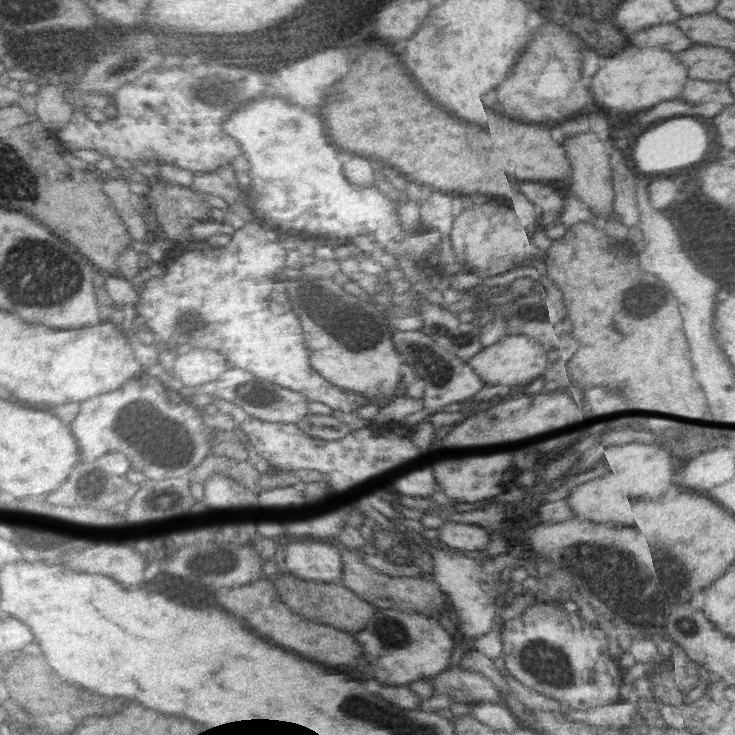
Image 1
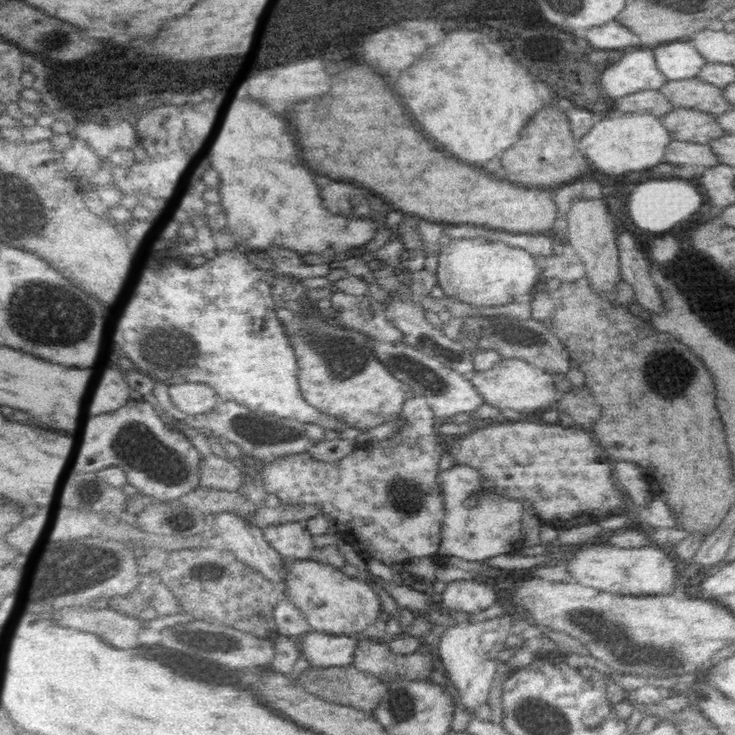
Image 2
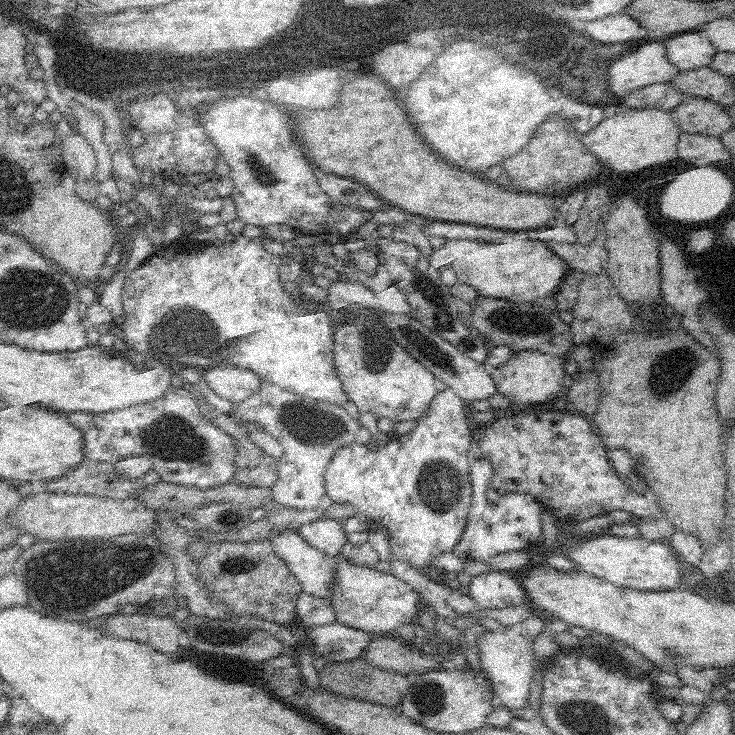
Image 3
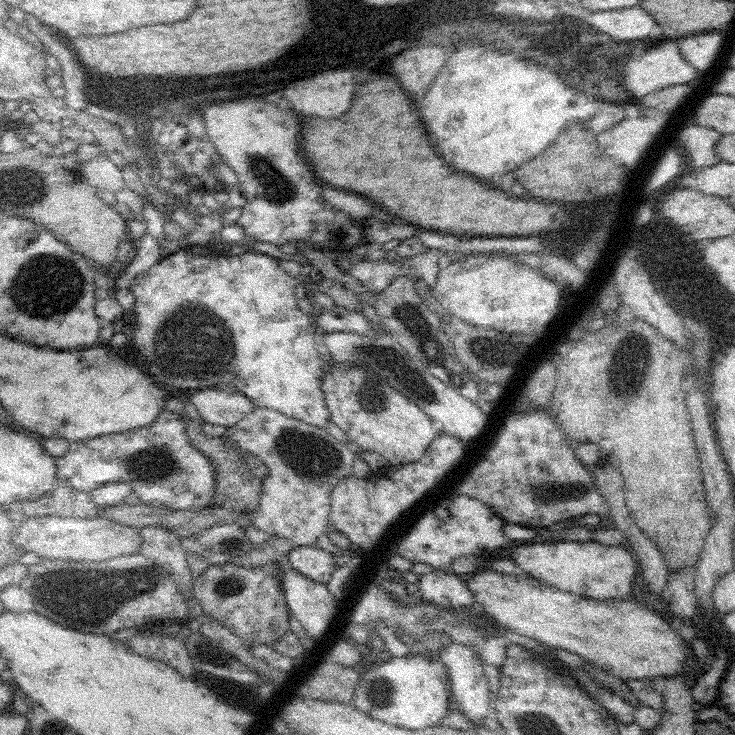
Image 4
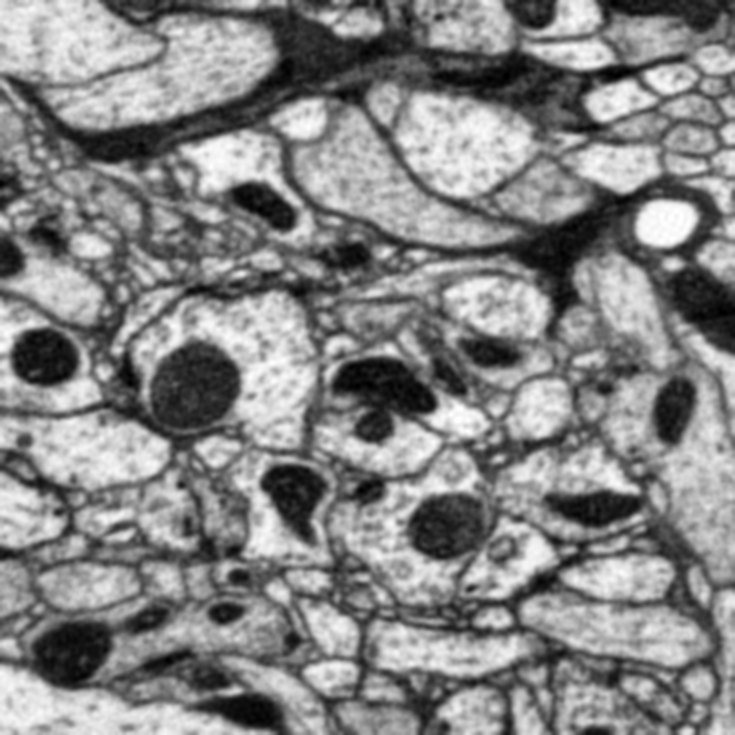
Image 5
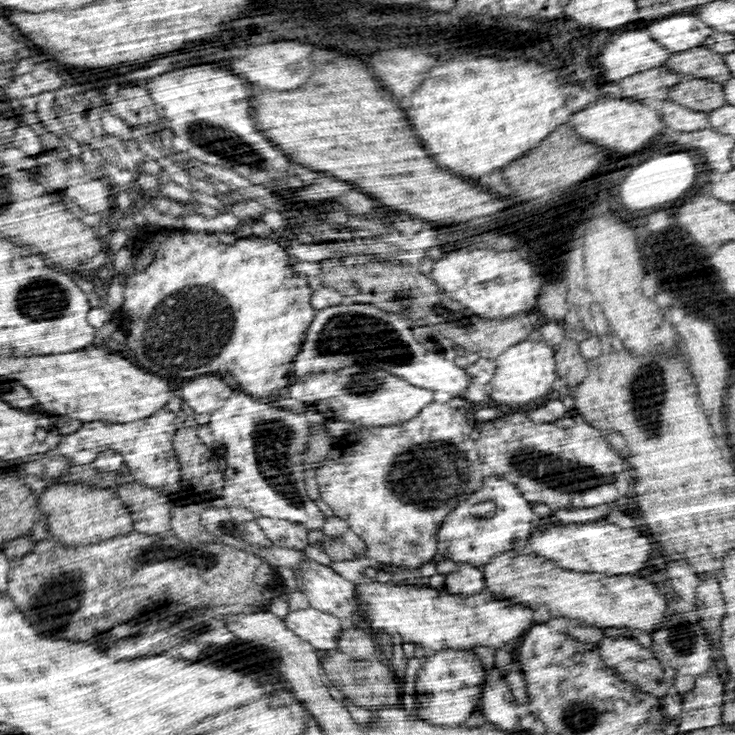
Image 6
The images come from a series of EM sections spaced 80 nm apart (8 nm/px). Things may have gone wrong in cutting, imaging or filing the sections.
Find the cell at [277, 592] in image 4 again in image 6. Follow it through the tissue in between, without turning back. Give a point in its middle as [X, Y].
[89, 593]

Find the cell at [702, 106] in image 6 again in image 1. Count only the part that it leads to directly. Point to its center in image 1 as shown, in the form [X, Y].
[711, 63]

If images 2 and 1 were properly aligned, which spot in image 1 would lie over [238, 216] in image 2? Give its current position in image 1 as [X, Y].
[260, 194]

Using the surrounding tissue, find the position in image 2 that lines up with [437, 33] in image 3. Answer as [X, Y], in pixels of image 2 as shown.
[431, 24]

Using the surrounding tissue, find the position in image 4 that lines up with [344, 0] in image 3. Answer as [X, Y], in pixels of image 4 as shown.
[361, 3]

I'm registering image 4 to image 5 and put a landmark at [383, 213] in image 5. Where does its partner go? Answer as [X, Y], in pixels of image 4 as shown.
[389, 192]

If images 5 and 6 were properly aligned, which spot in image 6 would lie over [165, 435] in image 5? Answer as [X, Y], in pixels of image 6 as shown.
[159, 374]

